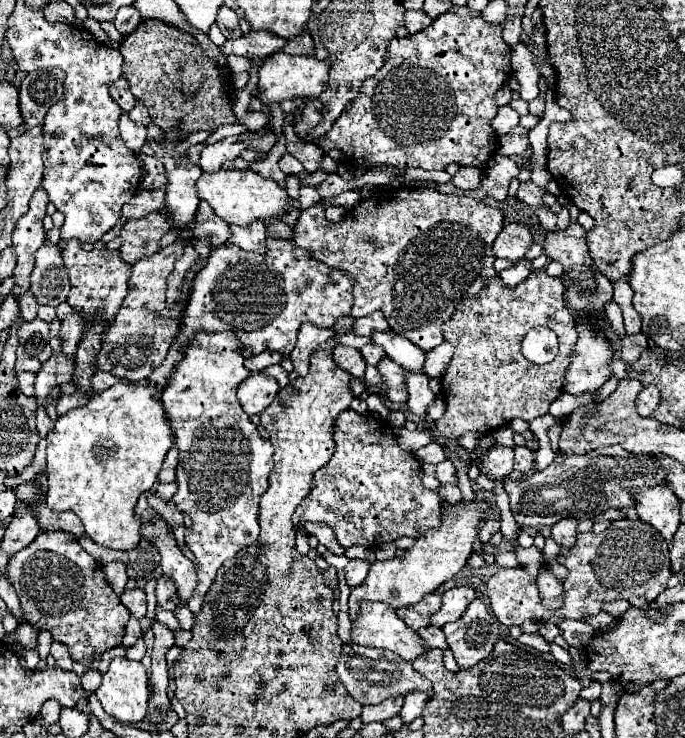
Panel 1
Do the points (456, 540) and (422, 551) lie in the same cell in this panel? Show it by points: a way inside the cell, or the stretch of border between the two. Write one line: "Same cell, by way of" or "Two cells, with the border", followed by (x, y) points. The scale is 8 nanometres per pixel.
Same cell, by way of (439, 544)

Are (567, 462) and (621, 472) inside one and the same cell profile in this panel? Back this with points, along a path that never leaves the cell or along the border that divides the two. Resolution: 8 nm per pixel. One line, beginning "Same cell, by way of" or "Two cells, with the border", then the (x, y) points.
Same cell, by way of (601, 466)

